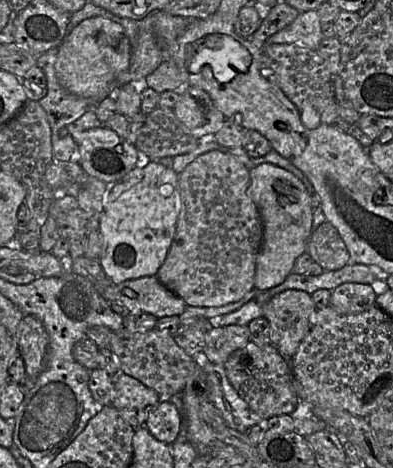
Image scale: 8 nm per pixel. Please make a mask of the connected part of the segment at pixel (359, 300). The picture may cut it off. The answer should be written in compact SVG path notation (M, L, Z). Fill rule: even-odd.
M344 283L331 291L329 305L341 314L356 314L375 306L376 294L370 284Z

